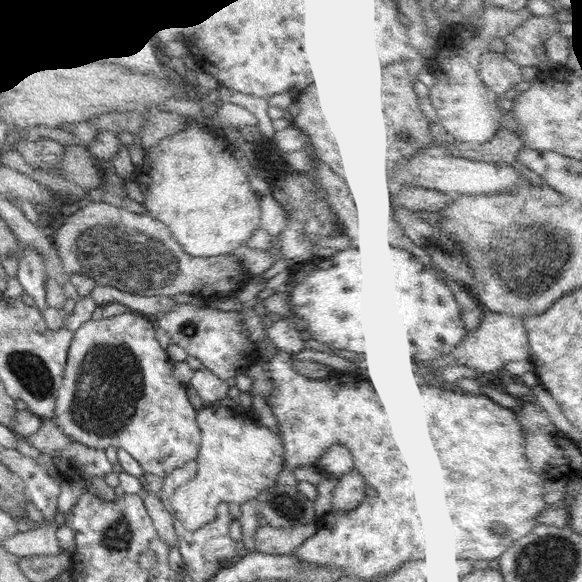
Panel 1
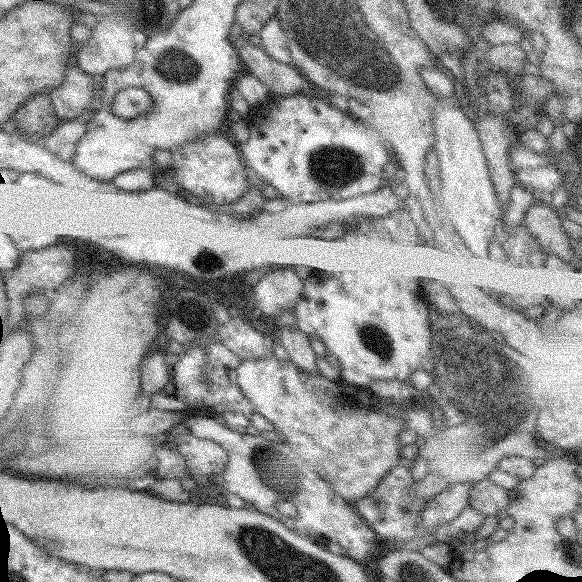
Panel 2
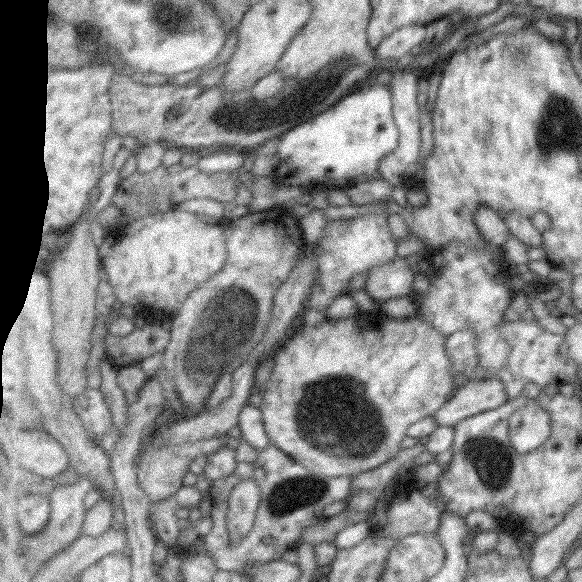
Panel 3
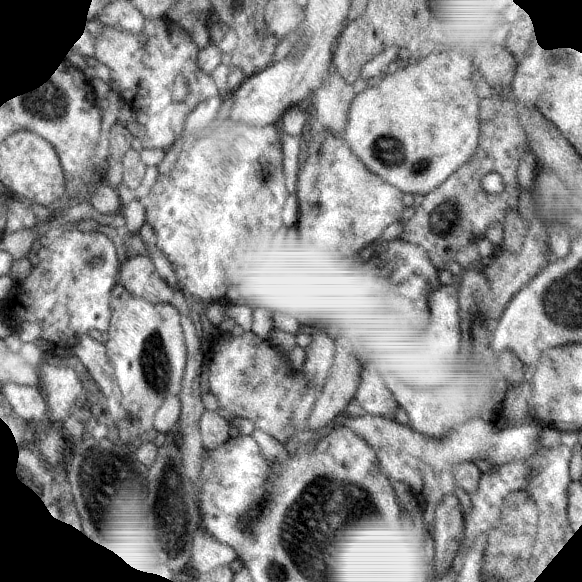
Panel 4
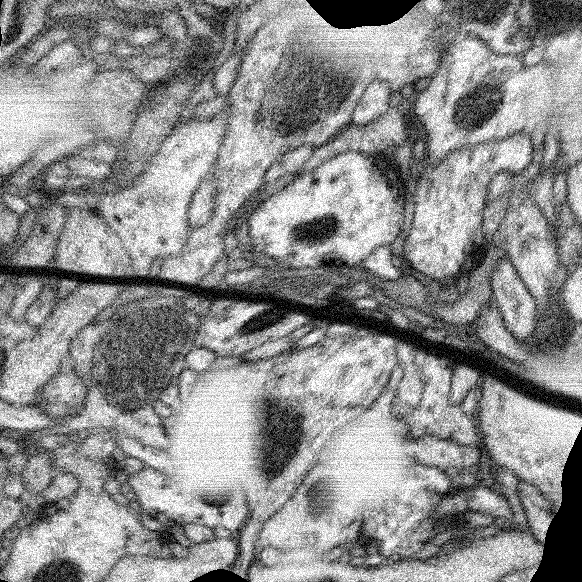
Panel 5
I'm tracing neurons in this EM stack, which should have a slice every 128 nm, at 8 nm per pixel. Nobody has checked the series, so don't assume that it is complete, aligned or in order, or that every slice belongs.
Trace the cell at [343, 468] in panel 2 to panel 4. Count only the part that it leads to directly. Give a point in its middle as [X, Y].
[215, 216]

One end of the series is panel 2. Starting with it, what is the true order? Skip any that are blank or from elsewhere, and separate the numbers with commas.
2, 5, 1, 3, 4

